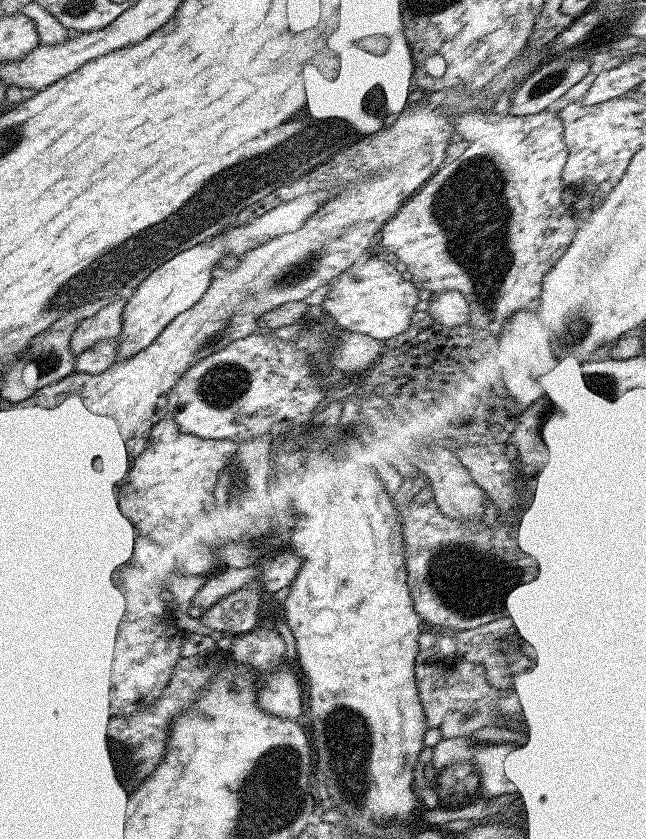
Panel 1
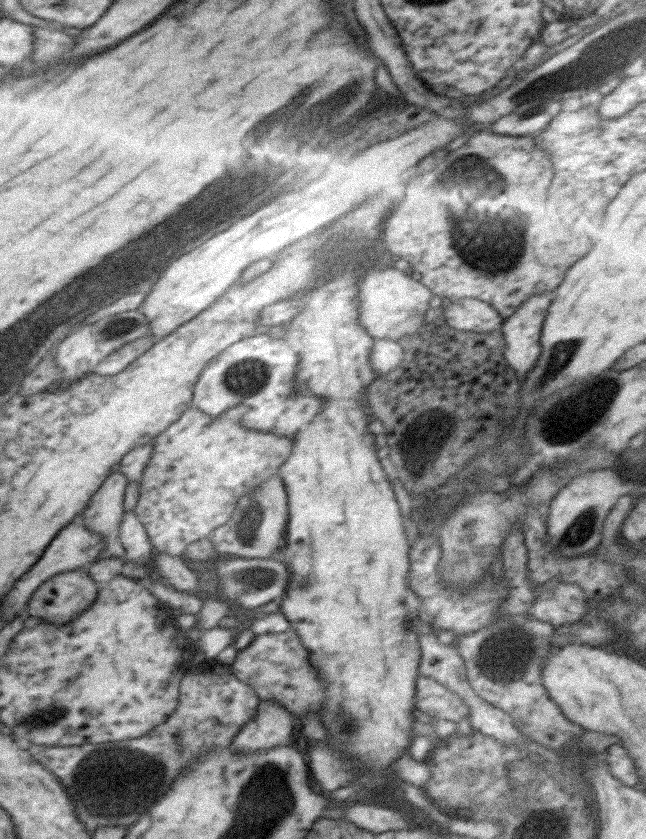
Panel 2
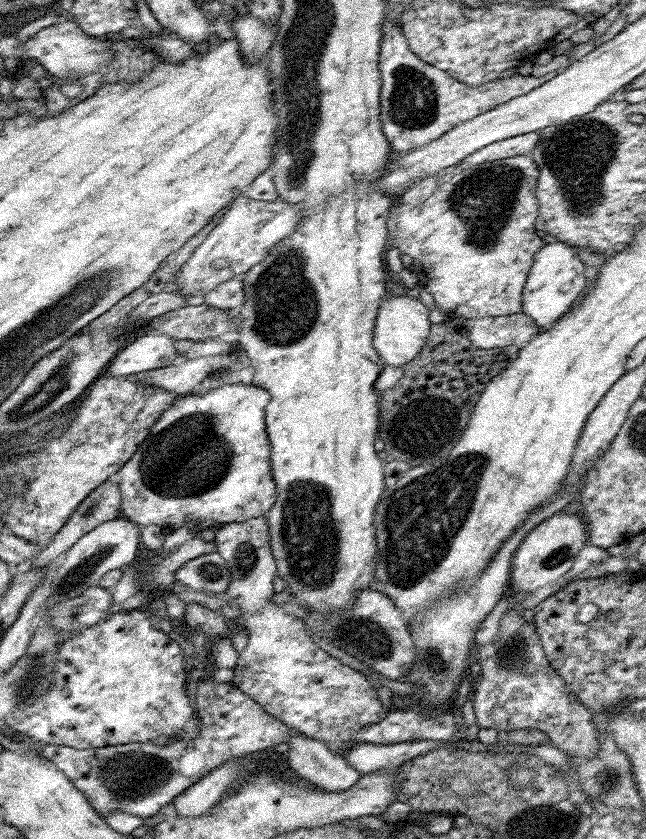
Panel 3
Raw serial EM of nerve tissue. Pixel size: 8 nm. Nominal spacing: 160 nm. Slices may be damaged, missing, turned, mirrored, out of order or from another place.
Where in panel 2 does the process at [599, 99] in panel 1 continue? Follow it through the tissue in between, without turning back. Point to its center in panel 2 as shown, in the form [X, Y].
[634, 91]

